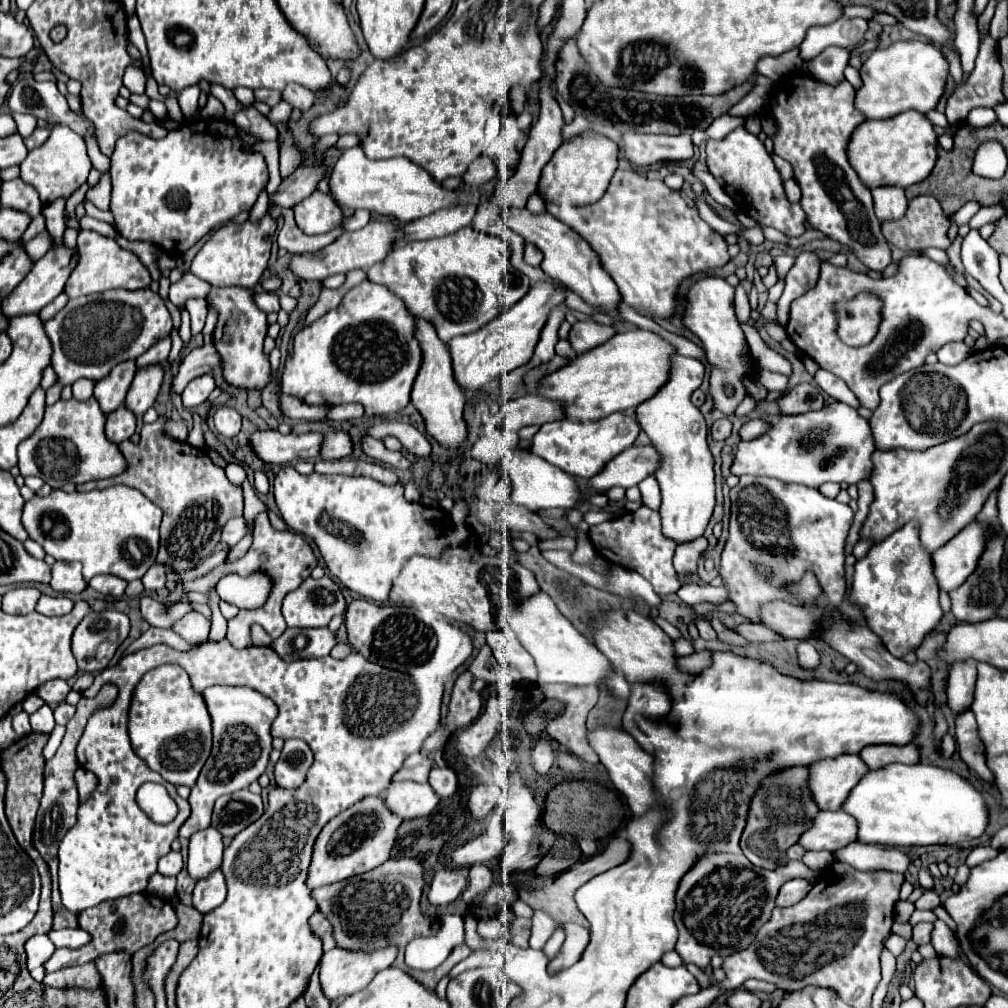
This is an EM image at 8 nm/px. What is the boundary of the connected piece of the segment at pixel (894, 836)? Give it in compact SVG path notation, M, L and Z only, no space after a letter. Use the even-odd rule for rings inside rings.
M894 764L886 770L870 770L842 810L858 820L858 842L887 847L956 844L980 838L988 826L988 806L982 794L954 770L934 764Z

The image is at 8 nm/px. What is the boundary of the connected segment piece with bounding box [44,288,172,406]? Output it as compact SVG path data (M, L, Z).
M108 290L90 296L72 298L52 320L44 322L44 330L54 346L52 368L58 374L58 386L52 386L46 392L46 406L52 406L58 400L62 386L74 384L80 378L100 380L110 370L124 360L136 360L152 344L170 336L172 318L164 300L146 290Z

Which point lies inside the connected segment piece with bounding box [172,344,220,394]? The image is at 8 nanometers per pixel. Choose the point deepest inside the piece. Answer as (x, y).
(199, 361)

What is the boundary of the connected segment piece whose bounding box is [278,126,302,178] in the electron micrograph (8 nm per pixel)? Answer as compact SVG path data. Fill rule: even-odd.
M278 126L278 134L282 136L284 144L280 148L280 172L282 178L286 178L290 172L294 172L302 160L302 154L296 150L296 146L292 144L292 138L286 134L288 126Z

